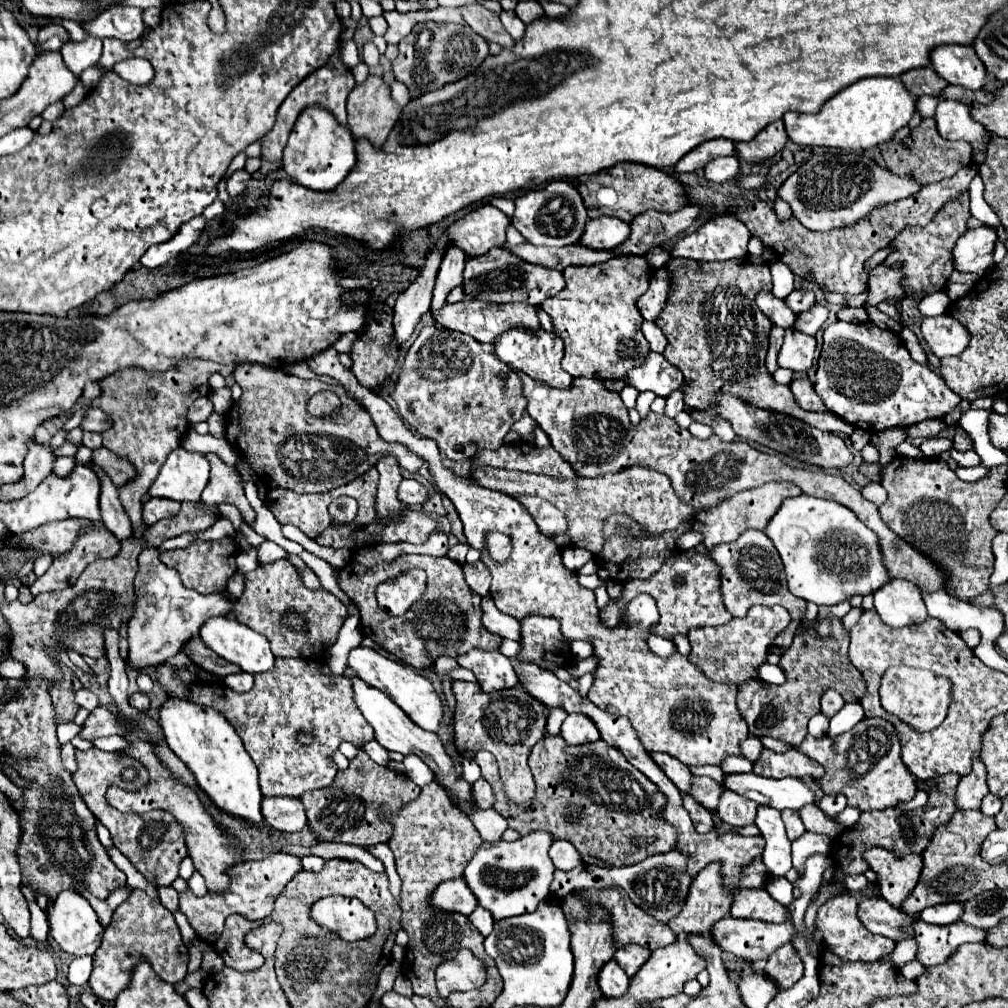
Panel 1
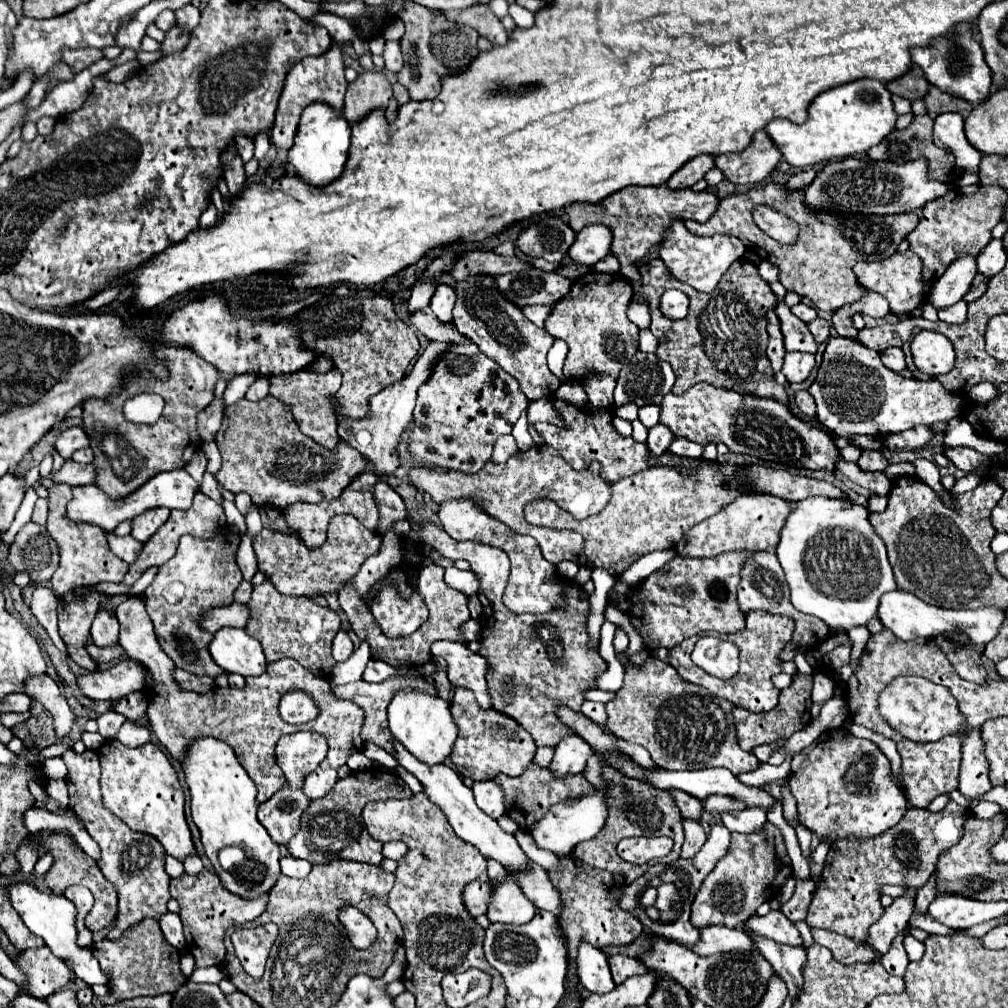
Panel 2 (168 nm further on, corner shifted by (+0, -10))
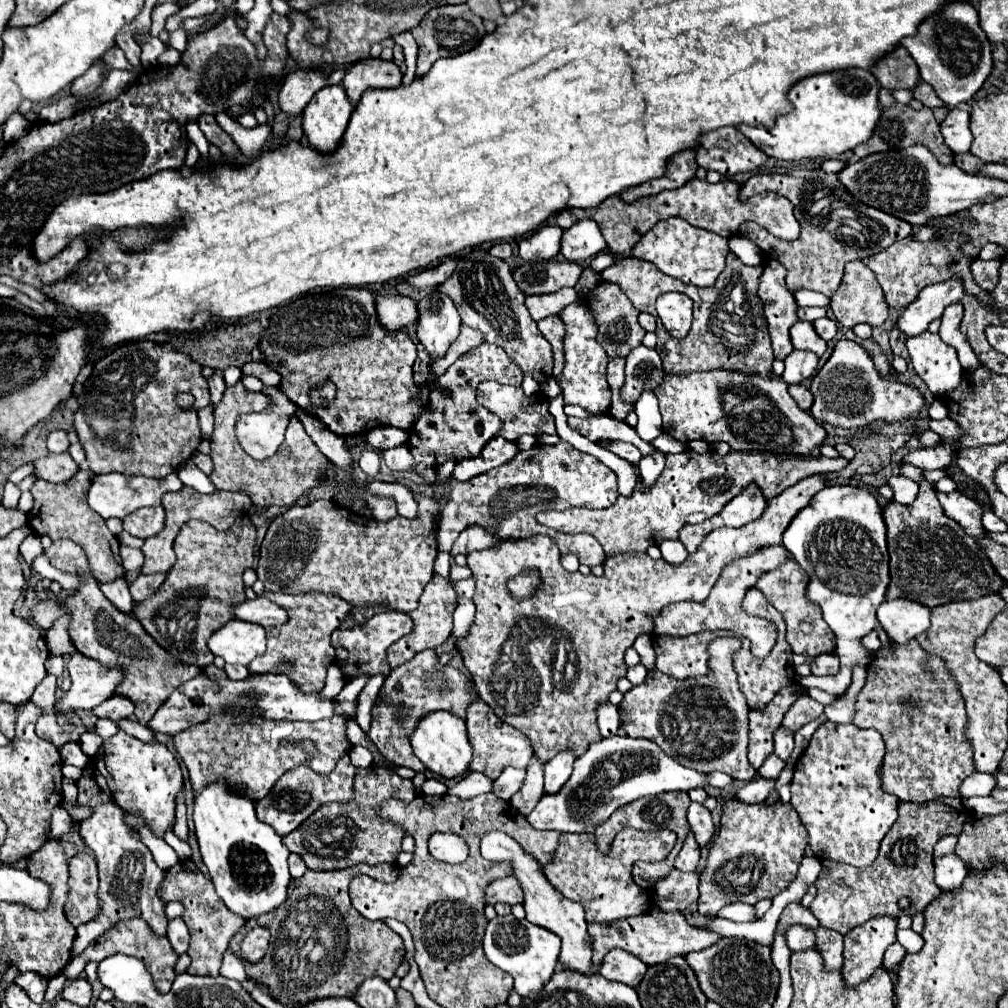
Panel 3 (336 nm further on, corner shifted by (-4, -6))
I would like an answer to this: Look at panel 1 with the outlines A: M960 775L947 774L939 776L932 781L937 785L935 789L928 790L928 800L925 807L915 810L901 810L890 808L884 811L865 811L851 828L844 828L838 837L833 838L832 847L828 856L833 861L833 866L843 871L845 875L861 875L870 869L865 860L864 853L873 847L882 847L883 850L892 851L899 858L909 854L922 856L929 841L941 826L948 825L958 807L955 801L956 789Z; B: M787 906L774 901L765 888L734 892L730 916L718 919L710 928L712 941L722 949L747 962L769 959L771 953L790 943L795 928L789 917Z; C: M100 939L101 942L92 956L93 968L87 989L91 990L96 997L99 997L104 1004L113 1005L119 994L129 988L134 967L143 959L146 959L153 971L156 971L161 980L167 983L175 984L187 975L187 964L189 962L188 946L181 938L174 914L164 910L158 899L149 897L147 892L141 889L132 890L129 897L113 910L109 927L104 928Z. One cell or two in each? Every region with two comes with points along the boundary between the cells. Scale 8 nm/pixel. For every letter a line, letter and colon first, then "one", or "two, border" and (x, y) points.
A: one
B: two, border (729, 916), (755, 918), (775, 923), (784, 921), (788, 916)
C: one

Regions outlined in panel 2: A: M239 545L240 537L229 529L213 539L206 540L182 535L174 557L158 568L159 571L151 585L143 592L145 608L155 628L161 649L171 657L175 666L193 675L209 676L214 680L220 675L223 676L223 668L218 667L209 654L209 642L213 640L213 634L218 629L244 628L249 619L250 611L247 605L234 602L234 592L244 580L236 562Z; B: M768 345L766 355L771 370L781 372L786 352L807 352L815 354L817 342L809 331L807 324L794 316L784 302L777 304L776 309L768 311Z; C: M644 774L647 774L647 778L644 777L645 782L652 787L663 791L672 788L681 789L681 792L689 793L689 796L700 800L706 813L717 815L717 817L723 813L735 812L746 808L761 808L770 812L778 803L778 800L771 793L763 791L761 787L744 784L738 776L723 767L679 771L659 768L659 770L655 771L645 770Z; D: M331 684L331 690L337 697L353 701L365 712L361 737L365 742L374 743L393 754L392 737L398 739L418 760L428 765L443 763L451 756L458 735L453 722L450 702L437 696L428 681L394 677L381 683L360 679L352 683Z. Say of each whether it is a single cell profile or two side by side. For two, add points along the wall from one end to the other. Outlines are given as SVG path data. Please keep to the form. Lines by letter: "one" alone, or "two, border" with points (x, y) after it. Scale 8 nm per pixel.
A: two, border (234, 602), (206, 609), (198, 617), (197, 623), (204, 630), (212, 634)
B: two, border (775, 309), (780, 330), (786, 351)
C: two, border (701, 801), (713, 793), (725, 794), (738, 799), (745, 808)
D: two, border (436, 696), (421, 688), (401, 688), (390, 699), (386, 707), (387, 729), (392, 736)

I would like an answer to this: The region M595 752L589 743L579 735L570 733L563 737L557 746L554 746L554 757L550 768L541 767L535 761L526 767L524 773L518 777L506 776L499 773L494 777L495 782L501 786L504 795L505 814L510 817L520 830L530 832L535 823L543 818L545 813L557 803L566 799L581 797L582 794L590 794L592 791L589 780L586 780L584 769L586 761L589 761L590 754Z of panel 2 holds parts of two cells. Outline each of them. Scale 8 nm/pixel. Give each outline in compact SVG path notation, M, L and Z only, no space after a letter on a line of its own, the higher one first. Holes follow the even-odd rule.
M570 733L563 737L557 746L554 746L554 757L550 769L554 776L572 776L584 772L586 761L589 761L590 754L595 752L589 743L579 735Z
M535 761L526 767L524 773L518 777L506 776L499 773L494 777L495 782L501 786L504 795L505 814L510 817L520 830L530 832L535 823L543 818L545 813L557 803L562 803L566 799L581 797L582 794L590 794L592 791L589 780L586 780L584 772L572 774L572 776L556 777L550 768L541 767Z

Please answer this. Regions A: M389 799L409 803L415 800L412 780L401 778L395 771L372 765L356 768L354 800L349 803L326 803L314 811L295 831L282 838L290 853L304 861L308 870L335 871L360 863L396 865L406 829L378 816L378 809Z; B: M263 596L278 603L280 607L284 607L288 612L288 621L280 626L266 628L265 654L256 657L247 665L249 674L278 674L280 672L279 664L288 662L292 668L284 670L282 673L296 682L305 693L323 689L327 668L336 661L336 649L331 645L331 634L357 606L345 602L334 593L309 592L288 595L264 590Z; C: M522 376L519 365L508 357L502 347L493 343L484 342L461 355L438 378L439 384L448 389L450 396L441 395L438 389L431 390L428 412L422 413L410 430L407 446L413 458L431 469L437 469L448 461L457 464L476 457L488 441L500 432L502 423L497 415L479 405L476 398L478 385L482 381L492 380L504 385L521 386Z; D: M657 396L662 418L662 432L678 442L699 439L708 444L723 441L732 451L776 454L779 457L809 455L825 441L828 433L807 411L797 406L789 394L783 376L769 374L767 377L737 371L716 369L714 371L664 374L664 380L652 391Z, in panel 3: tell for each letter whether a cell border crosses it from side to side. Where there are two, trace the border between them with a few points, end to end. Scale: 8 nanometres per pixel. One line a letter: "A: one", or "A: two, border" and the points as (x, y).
A: one
B: one
C: one
D: one

